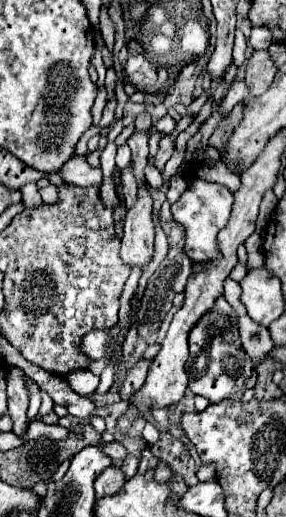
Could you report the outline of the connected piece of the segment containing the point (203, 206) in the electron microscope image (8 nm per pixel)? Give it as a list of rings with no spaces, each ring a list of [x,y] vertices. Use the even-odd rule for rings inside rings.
[[[185,172],[183,178],[187,182],[187,190],[171,206],[173,220],[185,228],[183,250],[191,258],[191,262],[209,262],[213,258],[221,258],[221,250],[217,250],[217,234],[229,220],[233,194],[221,184],[207,182],[207,180],[199,178],[195,172]]]

